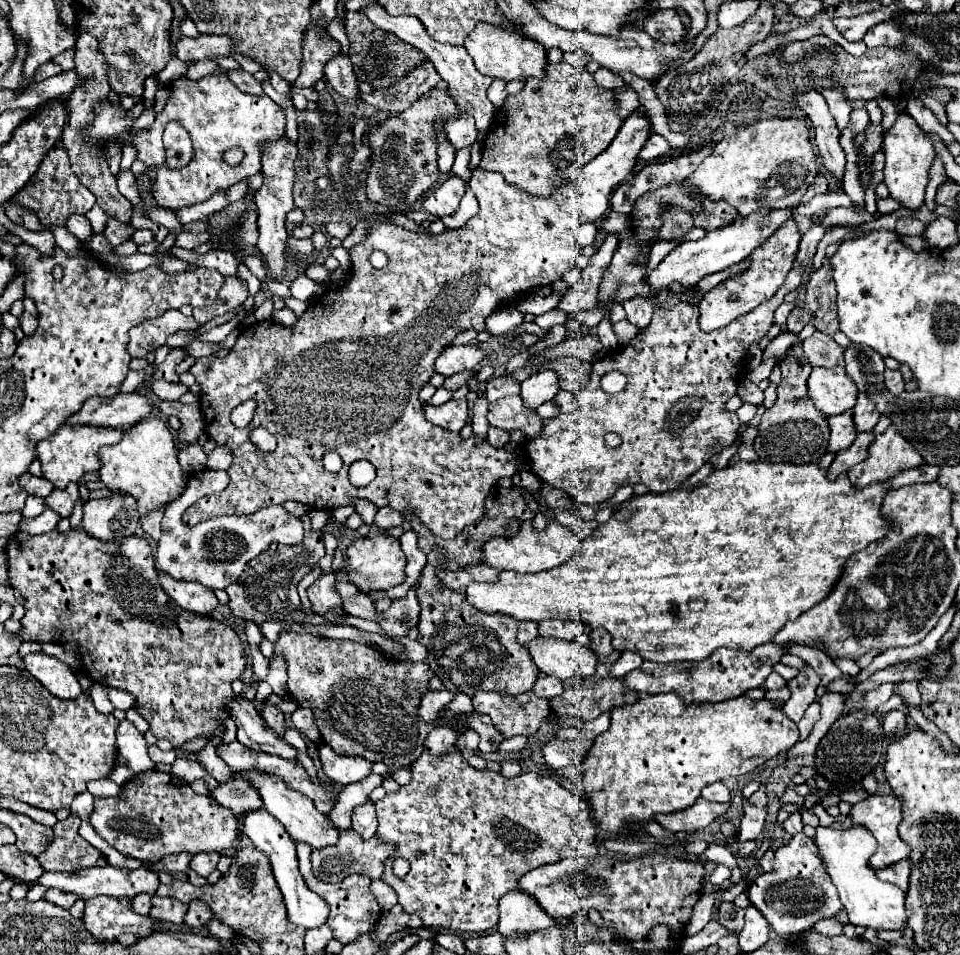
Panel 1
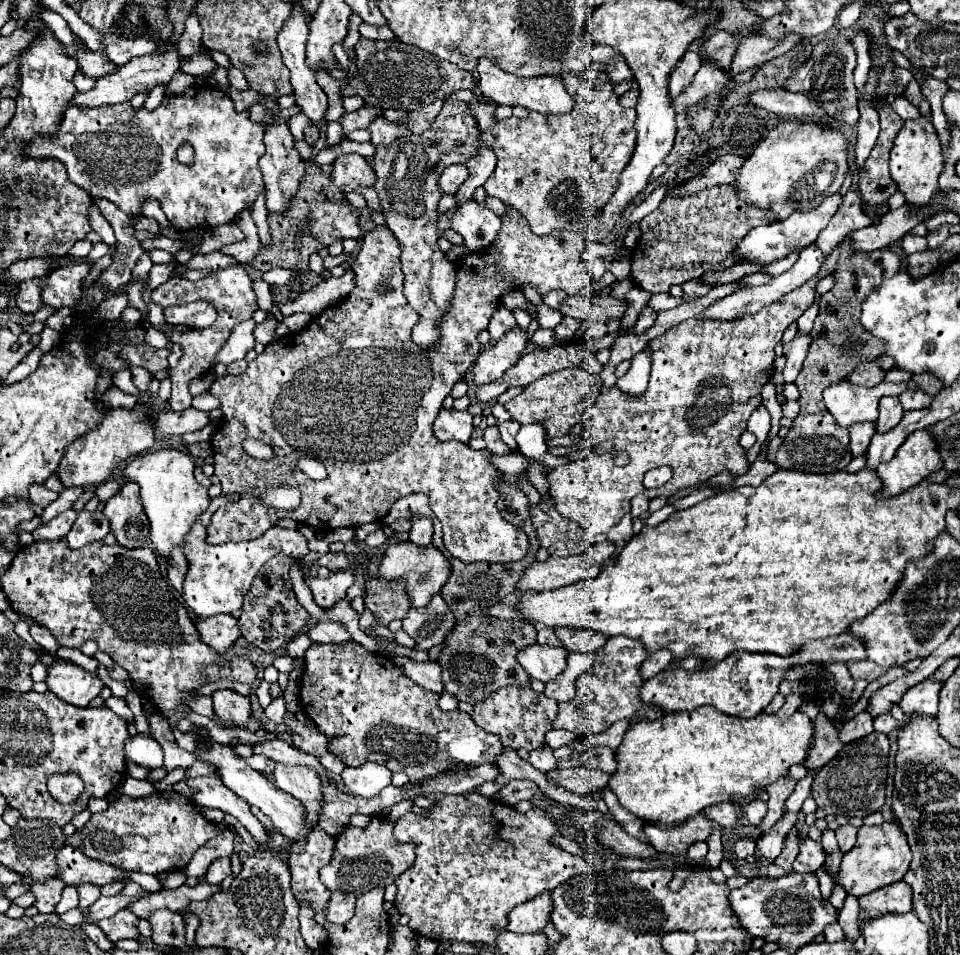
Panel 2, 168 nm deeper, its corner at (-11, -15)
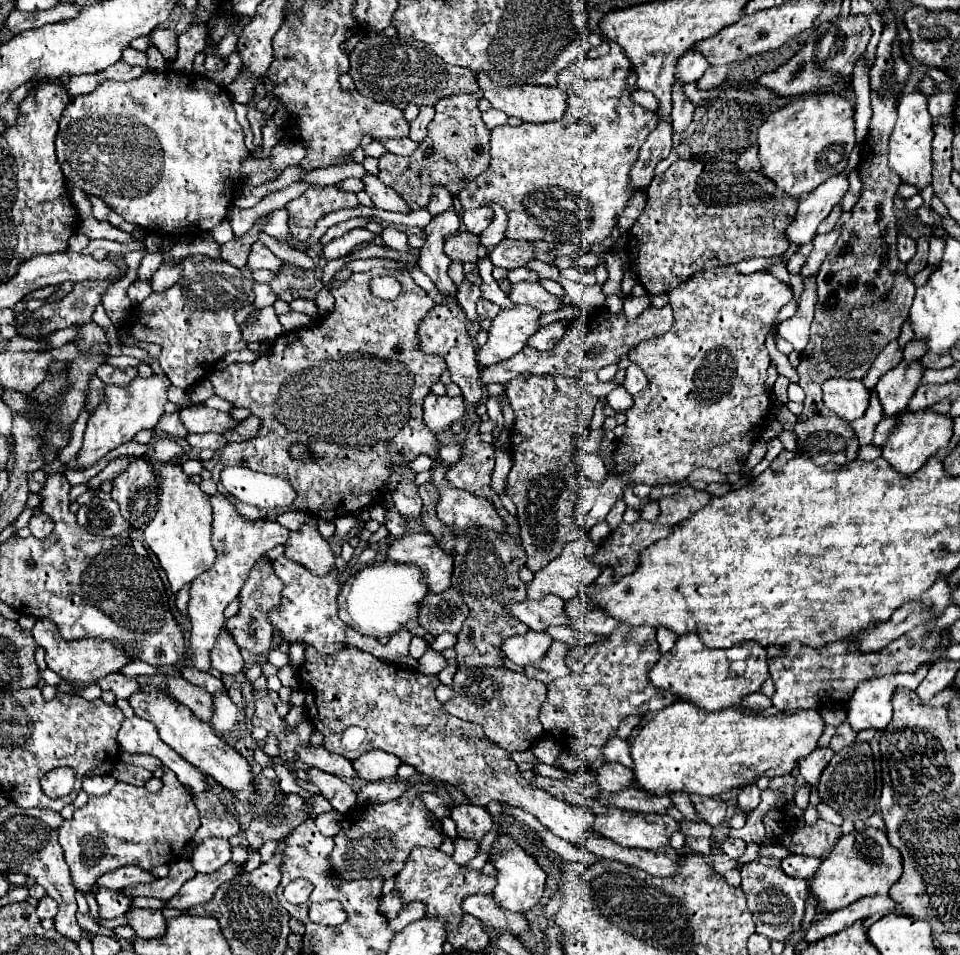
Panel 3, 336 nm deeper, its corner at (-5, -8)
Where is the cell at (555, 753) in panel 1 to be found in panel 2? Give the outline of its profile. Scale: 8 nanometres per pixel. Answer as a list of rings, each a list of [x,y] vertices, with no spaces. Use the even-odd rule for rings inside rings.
[[[592,748],[582,754],[582,762],[586,768],[600,768],[606,774],[612,774],[616,770],[614,750],[610,748]]]

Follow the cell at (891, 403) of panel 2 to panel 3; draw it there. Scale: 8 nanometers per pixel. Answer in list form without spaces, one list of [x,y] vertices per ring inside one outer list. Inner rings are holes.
[[[902,361],[878,381],[876,391],[880,395],[880,403],[884,407],[886,417],[894,417],[906,409],[910,397],[914,395],[914,389],[918,389],[922,375],[924,365],[920,361]]]

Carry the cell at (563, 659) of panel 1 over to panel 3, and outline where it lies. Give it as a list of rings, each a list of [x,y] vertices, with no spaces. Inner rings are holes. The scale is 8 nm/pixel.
[[[528,631],[524,635],[514,635],[502,641],[502,653],[512,663],[526,667],[538,659],[542,659],[552,643],[552,637],[548,633],[536,633]]]

